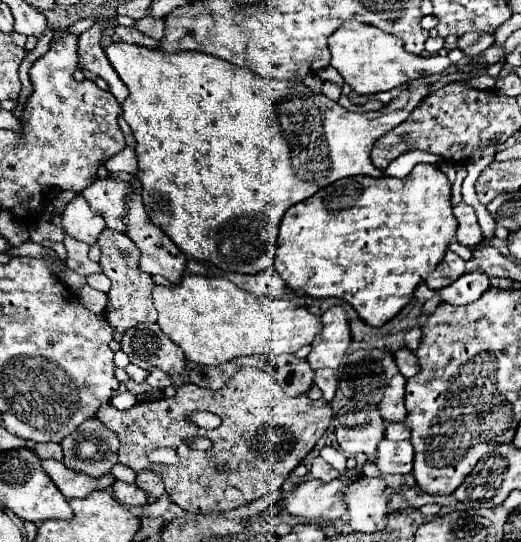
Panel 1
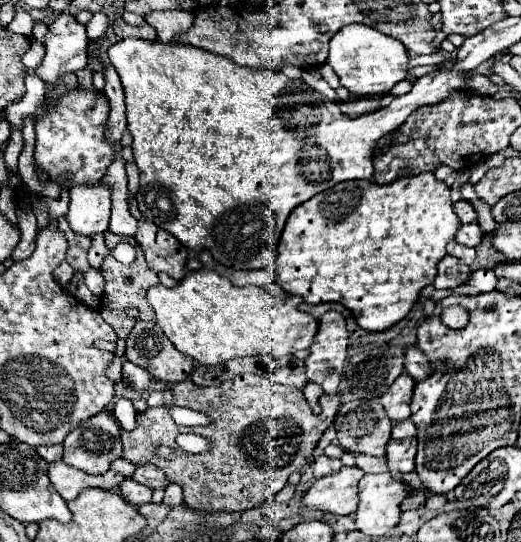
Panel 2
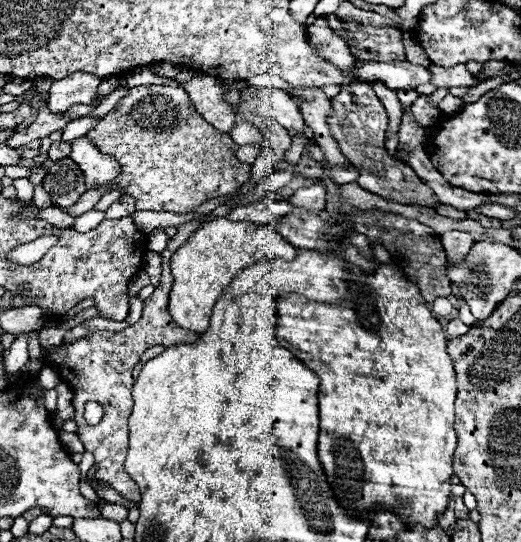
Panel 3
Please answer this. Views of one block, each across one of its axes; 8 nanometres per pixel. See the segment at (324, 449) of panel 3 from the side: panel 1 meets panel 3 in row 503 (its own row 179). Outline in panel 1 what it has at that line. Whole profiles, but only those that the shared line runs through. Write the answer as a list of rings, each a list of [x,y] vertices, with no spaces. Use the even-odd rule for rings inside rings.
[[[416,164],[402,180],[392,176],[350,176],[286,210],[277,238],[274,268],[288,288],[302,290],[312,298],[342,298],[354,306],[366,324],[382,326],[412,300],[414,288],[444,258],[454,234],[456,218],[450,204],[450,180],[438,166]]]

